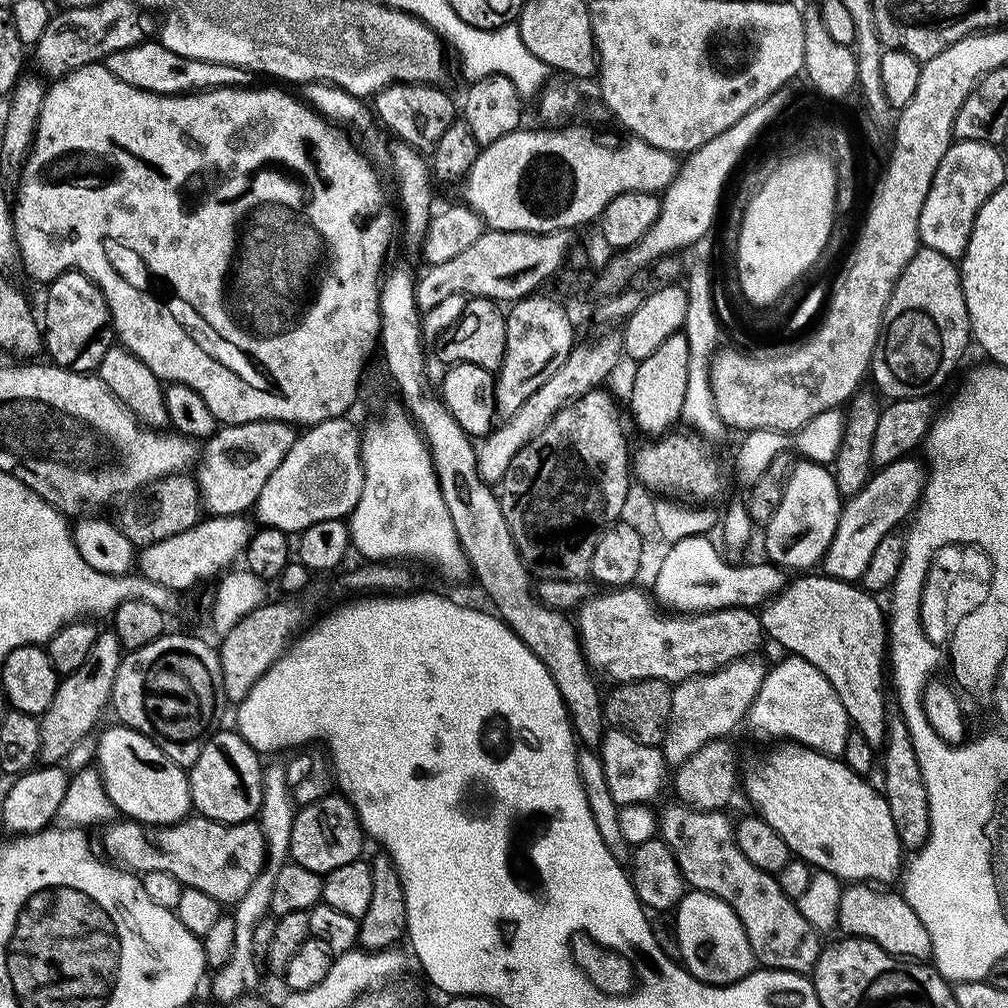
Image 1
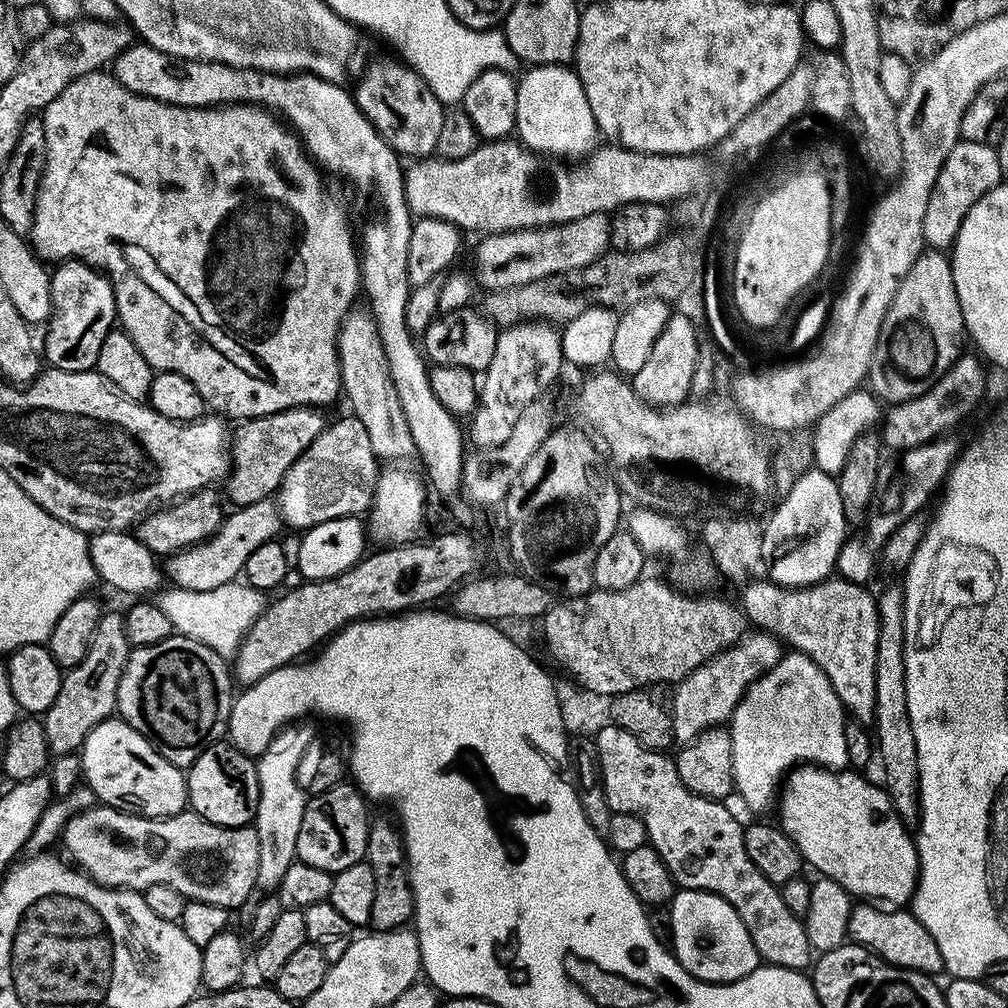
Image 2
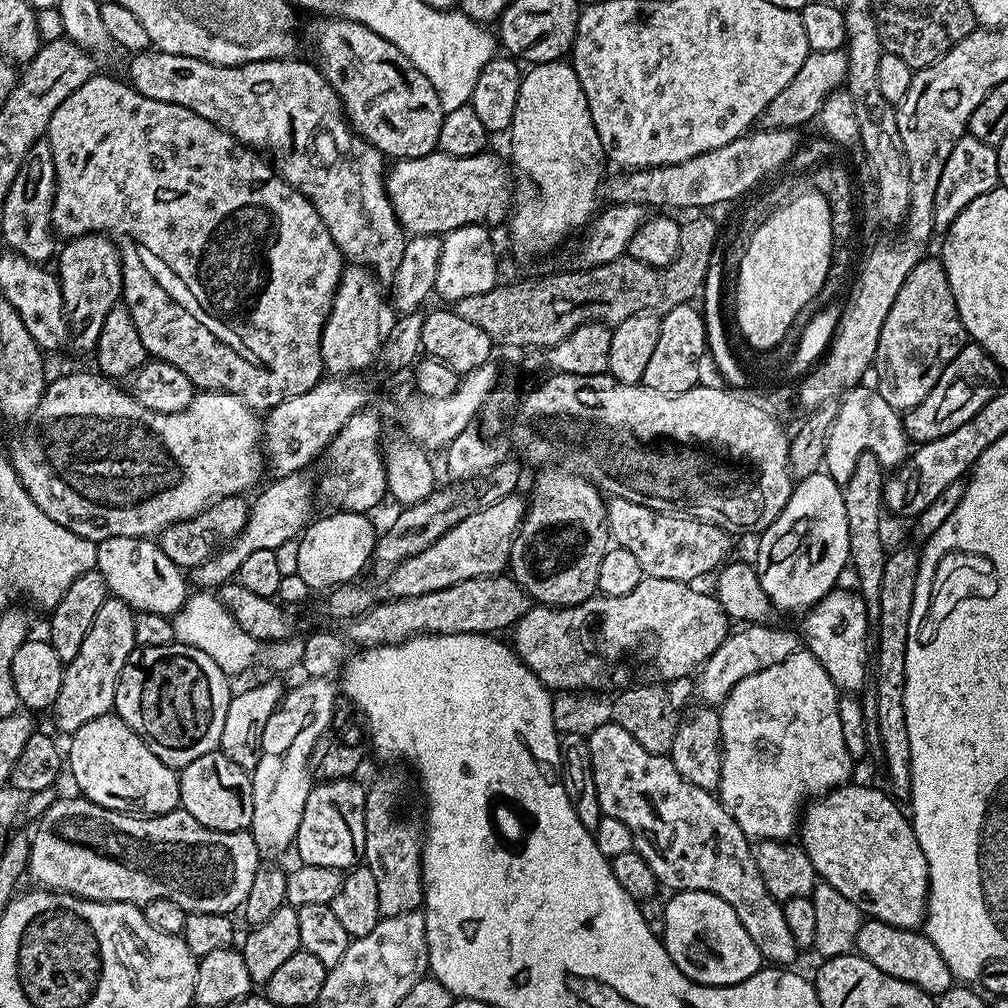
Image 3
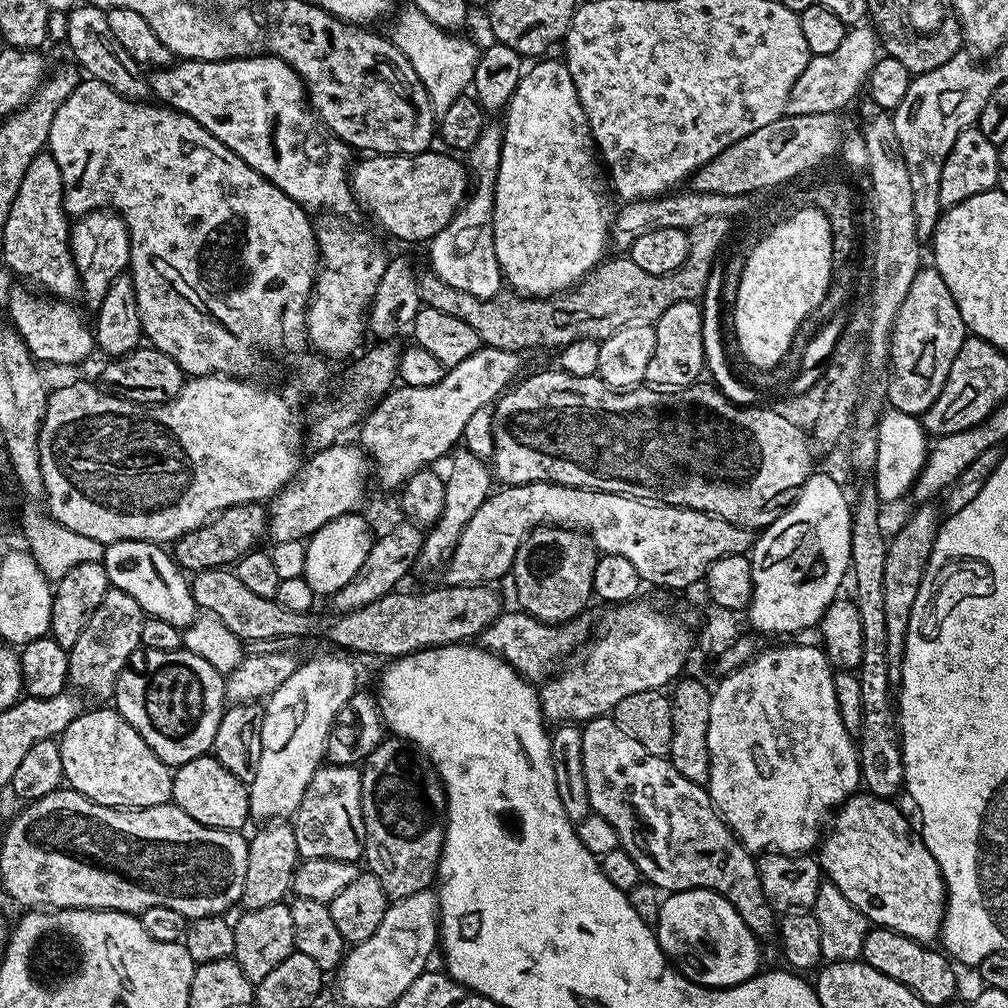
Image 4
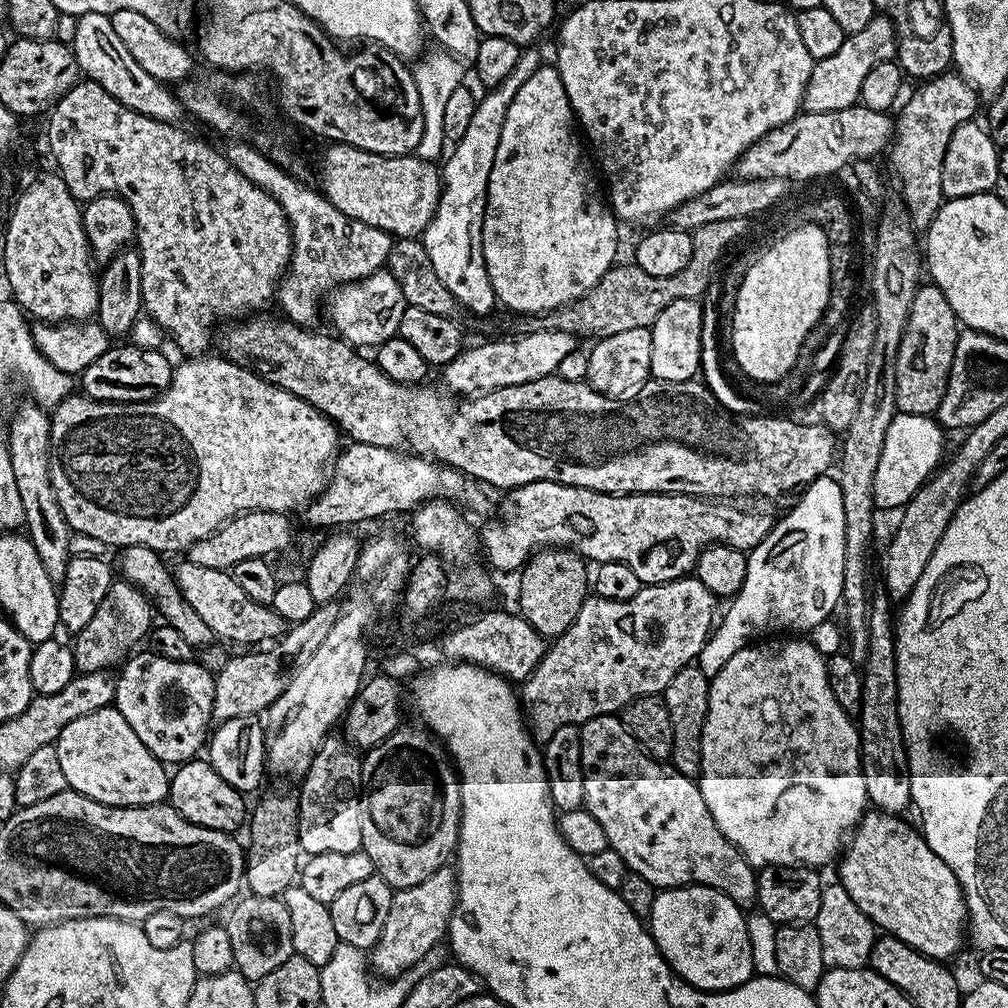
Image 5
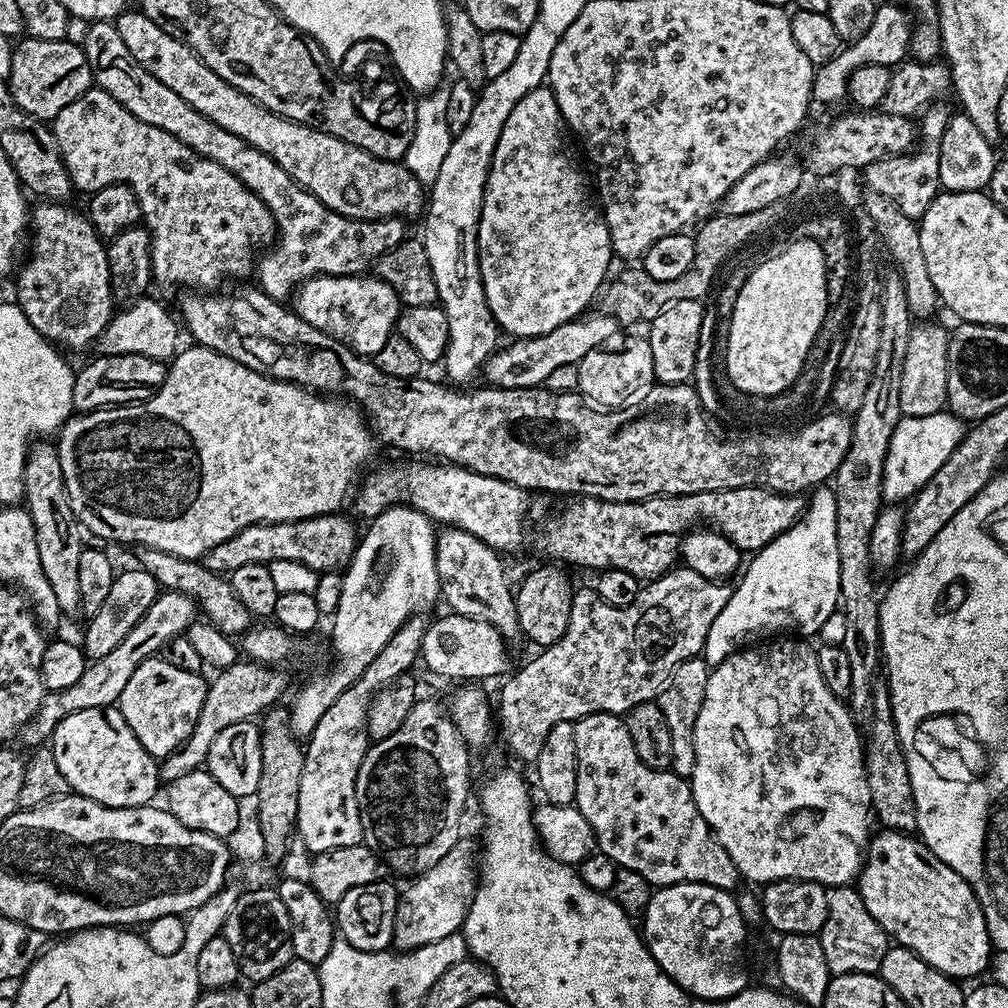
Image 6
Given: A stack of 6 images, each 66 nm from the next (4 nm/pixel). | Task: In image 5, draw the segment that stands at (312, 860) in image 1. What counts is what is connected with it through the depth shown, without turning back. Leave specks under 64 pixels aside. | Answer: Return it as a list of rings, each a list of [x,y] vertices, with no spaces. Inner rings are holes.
[[[340,738],[325,740],[323,746],[316,751],[312,765],[302,777],[304,785],[298,791],[298,838],[301,853],[313,856],[361,851],[360,762],[361,757]]]

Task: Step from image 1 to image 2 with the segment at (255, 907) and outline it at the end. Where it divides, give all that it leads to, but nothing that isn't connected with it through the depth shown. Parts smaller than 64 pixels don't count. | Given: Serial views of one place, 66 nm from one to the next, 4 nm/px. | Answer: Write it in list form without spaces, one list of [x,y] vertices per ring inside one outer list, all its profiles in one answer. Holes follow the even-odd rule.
[[[293,722],[281,728],[270,742],[266,751],[256,760],[258,770],[258,810],[254,827],[258,834],[258,878],[257,889],[264,894],[277,891],[286,875],[286,870],[297,863],[298,829],[302,827],[302,814],[306,803],[306,793],[298,786],[296,771],[298,762],[310,746],[314,732],[308,722]]]

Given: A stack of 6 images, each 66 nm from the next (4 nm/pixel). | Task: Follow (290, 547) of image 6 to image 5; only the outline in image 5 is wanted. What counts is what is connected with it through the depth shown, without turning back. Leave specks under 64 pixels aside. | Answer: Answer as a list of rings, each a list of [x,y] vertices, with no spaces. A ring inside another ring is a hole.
[[[254,510],[241,512],[233,516],[225,524],[221,524],[217,532],[211,532],[206,538],[194,542],[186,549],[186,560],[207,569],[229,571],[238,562],[246,562],[246,558],[272,558],[275,552],[280,552],[292,540],[292,524],[283,512],[270,510]]]

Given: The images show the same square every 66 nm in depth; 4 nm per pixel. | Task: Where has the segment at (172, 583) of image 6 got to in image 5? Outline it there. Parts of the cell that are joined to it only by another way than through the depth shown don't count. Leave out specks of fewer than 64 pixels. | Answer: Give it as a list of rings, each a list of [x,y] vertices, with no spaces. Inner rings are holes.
[[[182,560],[178,566],[175,565],[174,575],[179,592],[201,615],[202,622],[210,627],[217,639],[228,640],[233,645],[248,643],[258,646],[261,645],[258,643],[264,640],[279,639],[287,631],[287,621],[282,619],[271,605],[248,598],[229,571],[207,569],[206,566],[197,566]]]

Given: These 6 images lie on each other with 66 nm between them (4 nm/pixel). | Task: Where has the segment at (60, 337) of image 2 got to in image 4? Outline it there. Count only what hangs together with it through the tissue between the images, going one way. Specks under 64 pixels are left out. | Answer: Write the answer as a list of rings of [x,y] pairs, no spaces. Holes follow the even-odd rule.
[[[111,210],[87,212],[79,217],[70,228],[70,255],[76,267],[76,277],[80,279],[79,295],[96,310],[106,298],[114,278],[118,278],[129,267],[128,228],[124,219]]]

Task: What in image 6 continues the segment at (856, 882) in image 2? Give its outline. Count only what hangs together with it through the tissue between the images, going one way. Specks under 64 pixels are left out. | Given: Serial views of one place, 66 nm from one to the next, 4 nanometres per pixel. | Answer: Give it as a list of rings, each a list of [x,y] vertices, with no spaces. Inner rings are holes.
[[[880,830],[868,841],[866,863],[858,877],[858,891],[866,910],[899,947],[917,952],[926,963],[953,978],[976,976],[989,967],[994,945],[982,906],[973,894],[972,887],[946,862],[942,862],[926,847],[924,841],[907,832]]]

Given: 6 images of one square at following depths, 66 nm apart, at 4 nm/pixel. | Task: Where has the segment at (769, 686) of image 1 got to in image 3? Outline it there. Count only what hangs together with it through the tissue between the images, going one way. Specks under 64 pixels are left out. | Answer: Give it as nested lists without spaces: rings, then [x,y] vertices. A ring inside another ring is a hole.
[[[807,650],[790,654],[790,658],[782,658],[782,662],[778,662],[774,666],[770,666],[766,670],[758,670],[758,674],[750,674],[746,678],[742,678],[742,682],[738,682],[738,686],[734,686],[730,690],[730,694],[725,698],[724,703],[719,705],[718,711],[720,725],[722,726],[722,734],[720,735],[722,778],[718,789],[718,799],[725,810],[732,815],[734,822],[738,822],[738,826],[742,826],[742,830],[753,841],[788,840],[791,837],[791,832],[793,835],[797,831],[802,809],[809,798],[823,796],[825,792],[839,788],[841,784],[849,783],[851,776],[848,775],[852,772],[854,761],[852,755],[846,750],[846,742],[842,742],[842,722],[838,718],[839,705],[838,689],[834,686],[834,682],[830,682],[826,670],[820,665],[818,658],[814,658],[811,652]]]

